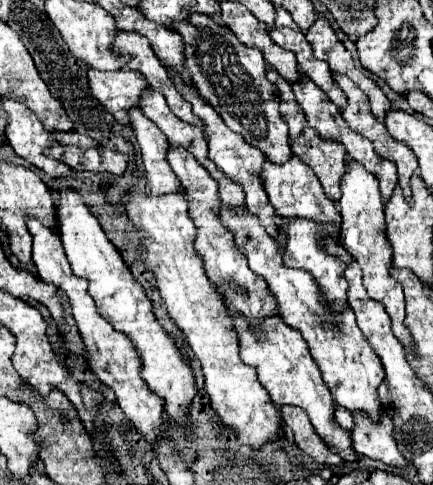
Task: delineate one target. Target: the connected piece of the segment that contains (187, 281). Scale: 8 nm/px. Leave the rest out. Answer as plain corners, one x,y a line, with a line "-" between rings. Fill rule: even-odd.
128,192
124,198
128,218
142,230
146,266
156,274
164,306
170,318
184,332
186,342
202,364
210,406
240,444
260,450
266,442
274,442
280,438
282,414
276,410
266,388
258,382
256,368
240,360
238,332
234,330
232,316
228,314
228,304
208,280
204,262
194,250
196,226
188,216
186,196
180,192
164,196

